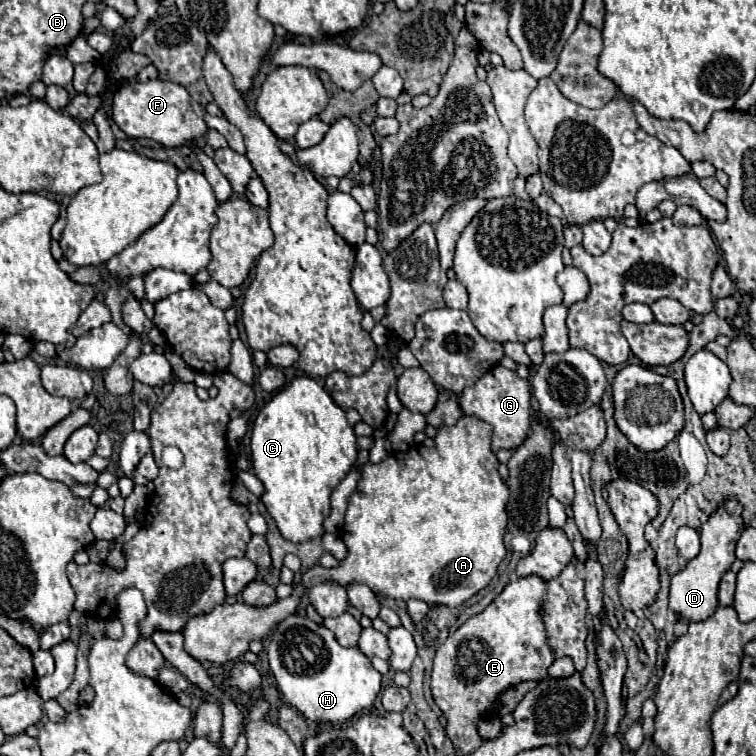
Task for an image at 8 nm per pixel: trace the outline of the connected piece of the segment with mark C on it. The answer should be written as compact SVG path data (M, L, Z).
M297 376L263 406L255 420L251 460L255 476L265 486L261 500L275 518L279 532L291 542L305 542L323 534L323 520L329 516L329 496L353 468L355 458L355 432L347 424L345 412L333 402L329 392L309 376Z

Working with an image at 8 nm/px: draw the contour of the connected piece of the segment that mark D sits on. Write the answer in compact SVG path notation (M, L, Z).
M735 500L723 502L723 506L701 526L701 552L697 558L687 562L685 570L677 572L671 578L671 592L669 592L669 608L677 612L677 618L685 624L701 622L715 614L717 602L717 588L721 576L731 568L735 562L735 546L741 530L741 506Z

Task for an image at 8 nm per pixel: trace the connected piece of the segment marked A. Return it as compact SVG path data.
M463 416L455 426L445 426L441 424L437 428L437 436L435 436L435 444L433 448L413 448L409 452L401 452L397 456L387 456L383 462L379 464L363 464L359 468L361 478L357 482L357 490L349 496L349 506L345 512L345 524L343 524L343 532L341 538L349 550L347 558L343 560L343 564L339 564L339 568L331 570L331 578L341 584L347 586L349 582L365 582L371 590L375 592L383 592L395 600L425 600L427 604L445 604L445 606L461 606L465 600L469 600L473 594L477 594L479 590L483 590L489 580L495 576L497 566L501 564L501 560L505 558L505 528L507 528L507 500L509 500L509 488L505 486L505 482L501 480L497 468L499 468L499 460L495 456L495 452L491 450L491 434L493 428L487 422L481 422L475 416Z

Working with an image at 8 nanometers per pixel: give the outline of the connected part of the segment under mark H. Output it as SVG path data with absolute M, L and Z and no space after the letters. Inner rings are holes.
M289 614L273 628L267 654L269 654L269 666L287 702L313 722L345 722L357 712L371 708L375 696L381 690L381 674L373 668L371 660L357 646L351 648L341 646L329 628L325 628L323 624L315 624L305 614Z

